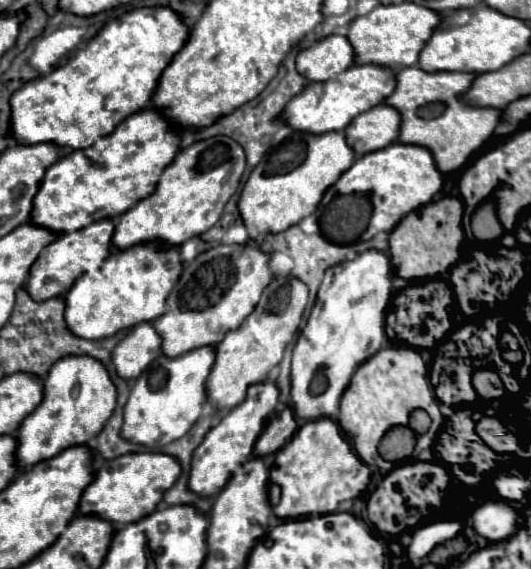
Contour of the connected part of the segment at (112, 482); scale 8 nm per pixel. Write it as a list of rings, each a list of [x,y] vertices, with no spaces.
[[[128,453],[124,457],[104,461],[80,499],[80,513],[98,515],[112,523],[134,523],[150,515],[162,503],[164,493],[180,475],[180,461],[166,453]]]

